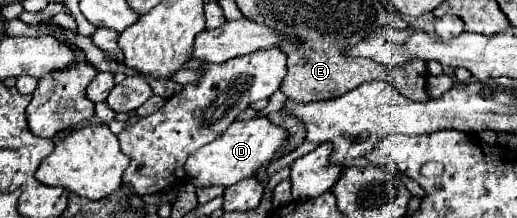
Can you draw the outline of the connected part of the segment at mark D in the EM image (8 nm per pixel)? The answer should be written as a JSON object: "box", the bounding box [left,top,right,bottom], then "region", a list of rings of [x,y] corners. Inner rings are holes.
{"box":[186,117,286,187],"region":[[[266,117],[250,119],[250,121],[234,121],[218,139],[200,147],[190,159],[186,161],[186,177],[196,187],[208,185],[222,185],[230,187],[246,177],[256,175],[258,167],[270,161],[276,151],[286,143],[286,131],[282,127],[272,125]]]}

